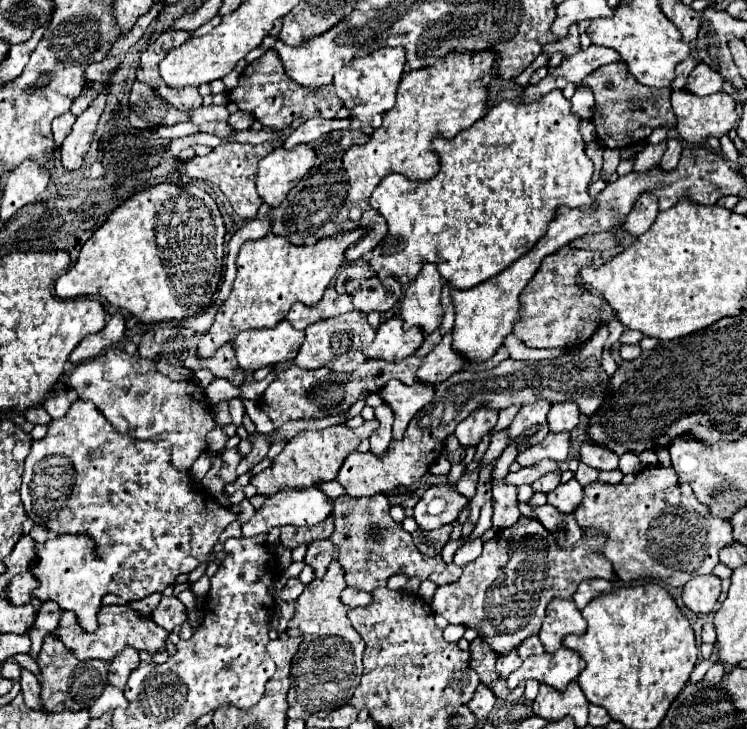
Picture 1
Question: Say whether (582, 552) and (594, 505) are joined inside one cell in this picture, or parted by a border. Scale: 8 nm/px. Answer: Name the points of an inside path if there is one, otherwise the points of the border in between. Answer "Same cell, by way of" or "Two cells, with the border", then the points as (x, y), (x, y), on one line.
Two cells, with the border (583, 531), (591, 530), (595, 533), (600, 533), (605, 536), (604, 545), (601, 548), (598, 548), (597, 550)

